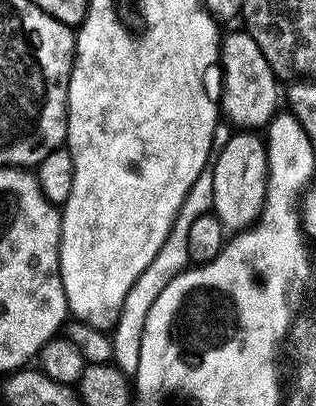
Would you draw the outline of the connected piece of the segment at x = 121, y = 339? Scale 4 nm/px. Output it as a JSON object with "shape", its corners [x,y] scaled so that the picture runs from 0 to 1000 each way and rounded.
{"shape":[[[652,406],[633,424],[633,436],[598,463],[557,537],[547,542],[544,567],[535,569],[532,586],[522,589],[519,603],[497,618],[494,633],[472,645],[456,672],[430,685],[405,724],[396,727],[392,751],[383,754],[383,773],[358,818],[351,820],[354,842],[354,892],[370,899],[373,909],[405,931],[421,929],[440,906],[443,887],[443,837],[453,830],[456,791],[468,768],[481,759],[481,744],[503,732],[506,717],[541,695],[576,667],[598,658],[601,628],[595,626],[595,584],[598,564],[620,542],[655,530],[677,510],[677,475],[671,429],[677,426],[674,406]]]}

